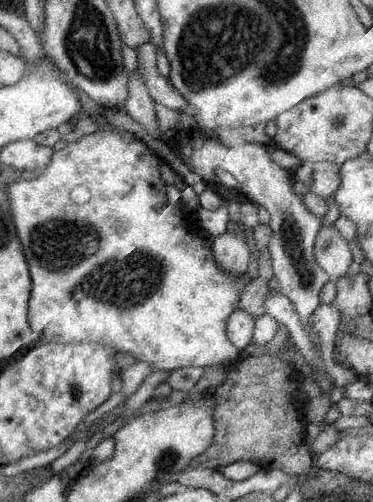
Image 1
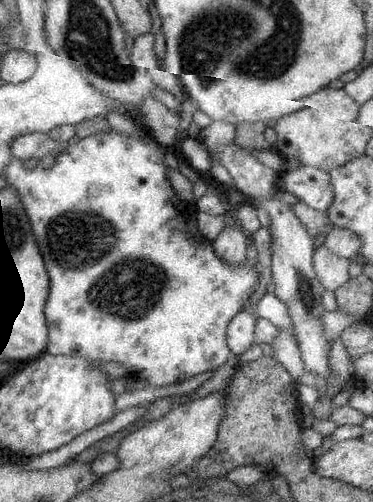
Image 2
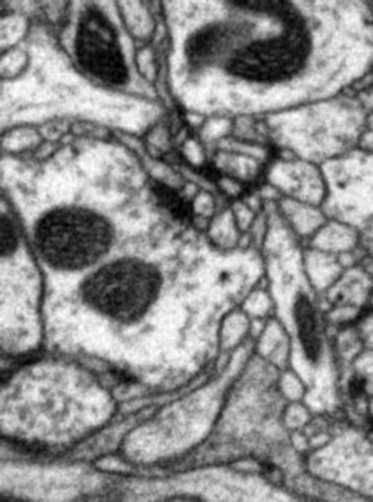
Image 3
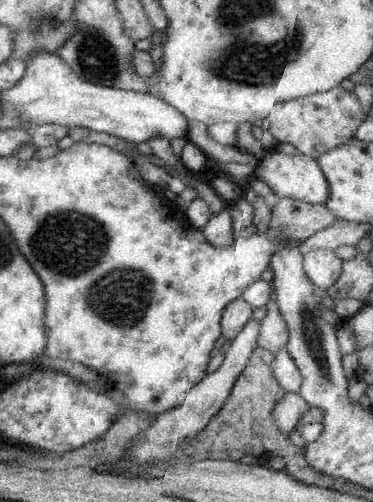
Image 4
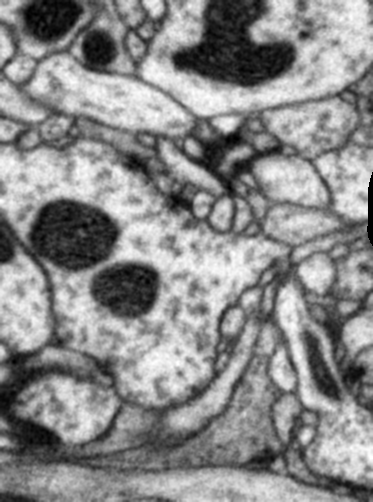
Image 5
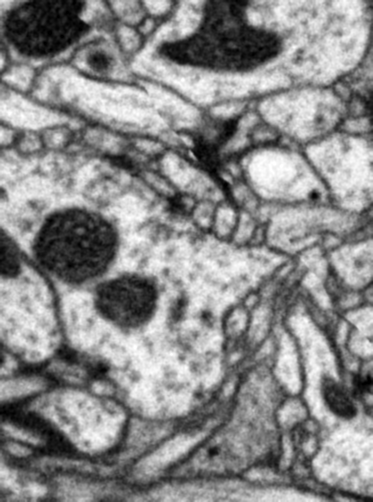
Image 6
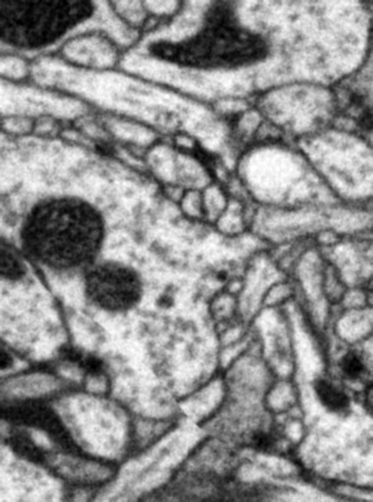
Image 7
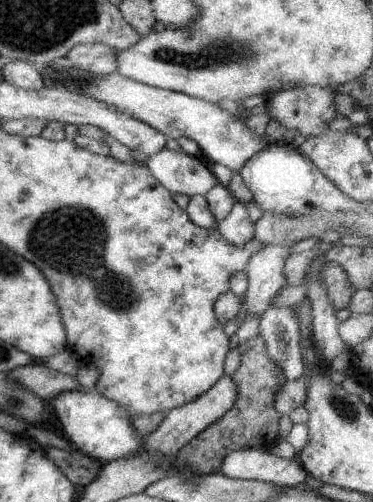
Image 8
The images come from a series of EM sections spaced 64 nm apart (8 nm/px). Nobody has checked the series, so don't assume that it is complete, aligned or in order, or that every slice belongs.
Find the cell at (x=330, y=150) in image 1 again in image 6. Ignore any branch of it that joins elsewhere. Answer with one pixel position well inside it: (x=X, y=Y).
(x=306, y=114)

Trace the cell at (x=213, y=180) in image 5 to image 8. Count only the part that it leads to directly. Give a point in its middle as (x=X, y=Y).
(x=180, y=173)

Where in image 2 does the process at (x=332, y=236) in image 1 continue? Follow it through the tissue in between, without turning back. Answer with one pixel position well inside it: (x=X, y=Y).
(x=333, y=272)

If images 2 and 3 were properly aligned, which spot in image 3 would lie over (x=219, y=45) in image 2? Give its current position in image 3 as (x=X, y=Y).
(x=224, y=46)

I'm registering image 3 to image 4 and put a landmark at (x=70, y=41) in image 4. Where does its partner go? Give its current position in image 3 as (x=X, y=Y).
(x=73, y=34)

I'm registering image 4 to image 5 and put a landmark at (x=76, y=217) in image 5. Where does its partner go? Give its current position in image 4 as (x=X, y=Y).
(x=72, y=224)

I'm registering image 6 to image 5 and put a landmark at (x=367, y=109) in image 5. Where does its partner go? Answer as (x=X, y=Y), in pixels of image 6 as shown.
(x=359, y=100)

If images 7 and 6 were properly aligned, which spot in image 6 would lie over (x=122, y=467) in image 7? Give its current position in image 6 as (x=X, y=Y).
(x=122, y=469)

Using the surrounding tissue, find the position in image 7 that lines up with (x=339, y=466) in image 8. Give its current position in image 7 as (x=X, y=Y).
(x=333, y=461)

